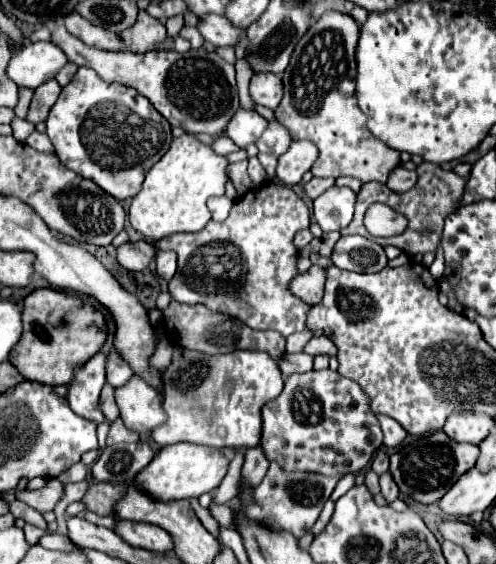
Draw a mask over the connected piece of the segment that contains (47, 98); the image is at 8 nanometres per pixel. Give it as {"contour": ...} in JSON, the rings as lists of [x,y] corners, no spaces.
{"contour":[[[49,80],[47,84],[41,84],[35,90],[35,96],[31,100],[31,108],[29,108],[29,114],[27,114],[26,119],[29,122],[33,122],[33,124],[45,122],[51,106],[57,102],[59,92],[61,92],[61,86],[59,86],[57,80]]]}

